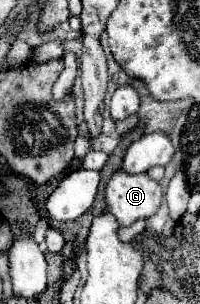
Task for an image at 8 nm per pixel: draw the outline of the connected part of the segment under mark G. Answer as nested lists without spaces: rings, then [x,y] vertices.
[[[114,172],[106,186],[108,212],[116,216],[120,226],[130,226],[138,218],[156,214],[162,202],[162,186],[146,172],[130,176],[128,172]]]

